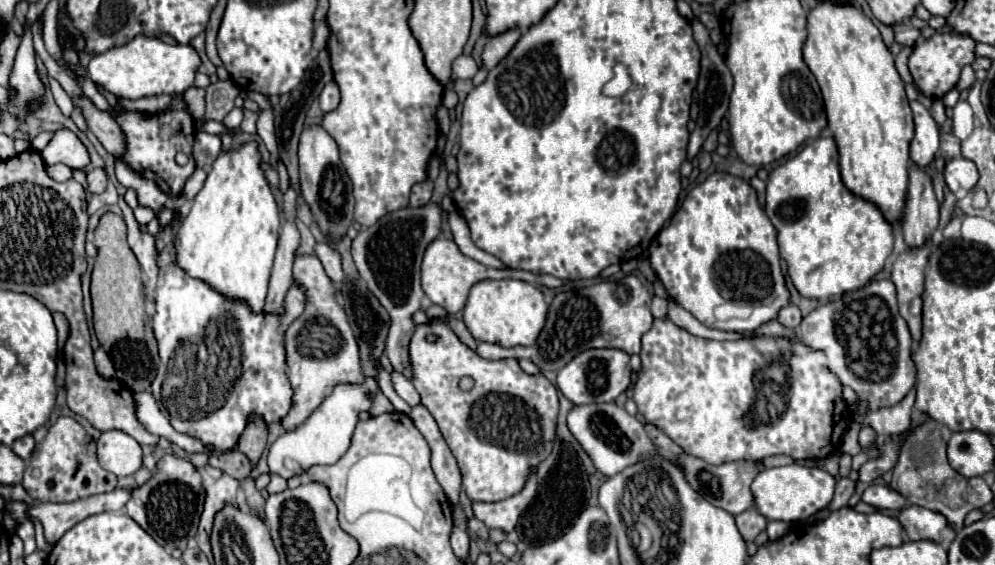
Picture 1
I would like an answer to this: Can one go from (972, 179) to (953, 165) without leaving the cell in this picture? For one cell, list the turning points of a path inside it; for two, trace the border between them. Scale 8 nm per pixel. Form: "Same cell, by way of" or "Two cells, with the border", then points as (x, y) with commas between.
Same cell, by way of (962, 169)

